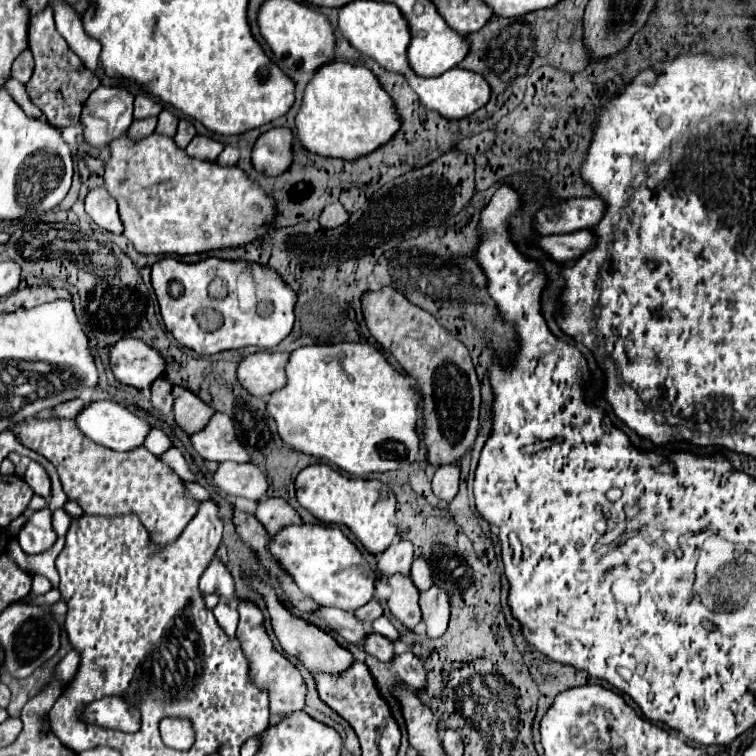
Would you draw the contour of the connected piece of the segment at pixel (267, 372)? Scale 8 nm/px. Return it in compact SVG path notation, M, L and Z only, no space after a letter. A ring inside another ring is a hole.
M260 351L242 359L238 367L240 383L256 397L270 395L286 385L286 363L290 353L278 351Z

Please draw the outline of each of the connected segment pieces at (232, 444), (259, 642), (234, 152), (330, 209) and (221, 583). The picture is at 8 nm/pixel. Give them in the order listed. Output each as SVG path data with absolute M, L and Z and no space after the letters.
M216 413L204 431L192 435L192 445L204 459L214 463L250 463L248 451L236 439L234 425L230 417L224 413Z
M242 601L238 603L238 613L240 613L240 627L236 631L236 637L242 643L242 651L246 653L248 661L250 661L250 677L252 681L270 691L270 723L276 725L280 723L284 717L288 717L294 711L300 711L304 707L304 695L306 695L306 685L304 679L300 677L298 669L272 647L270 637L266 635L264 629L264 617L260 613L260 609L254 603Z
M226 147L226 149L220 153L218 163L220 163L220 165L236 165L238 159L240 159L238 149L234 149L234 147Z
M332 203L328 205L322 215L320 215L320 225L326 227L326 229L334 229L334 227L340 227L348 221L350 213L340 205L340 203Z
M214 557L208 565L208 569L202 573L200 591L204 595L218 593L224 601L234 601L234 579L218 557Z

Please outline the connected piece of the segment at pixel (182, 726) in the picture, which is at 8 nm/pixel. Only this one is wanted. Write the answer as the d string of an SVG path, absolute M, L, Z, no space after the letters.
M164 717L160 721L160 735L162 735L162 741L174 749L190 749L194 743L192 723L190 719L186 721L184 717L178 717L178 719Z

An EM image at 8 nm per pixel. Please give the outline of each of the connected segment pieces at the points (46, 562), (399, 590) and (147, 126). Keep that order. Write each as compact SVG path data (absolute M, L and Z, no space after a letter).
M60 537L48 551L40 553L40 555L24 555L24 551L20 551L20 545L16 539L10 541L8 545L8 551L10 551L10 557L18 563L18 567L22 567L24 571L28 571L30 575L34 573L40 573L44 577L48 577L48 580L54 588L57 588L60 582L58 571L56 571L56 557L60 555L60 551L64 549L64 537Z
M394 573L388 583L392 585L392 595L388 599L392 615L408 629L414 629L420 623L420 607L418 607L418 595L420 591L412 583L408 575Z
M146 117L146 119L134 119L132 121L132 127L128 129L128 137L130 139L142 139L142 137L148 137L154 133L156 129L156 123L158 123L158 117Z

